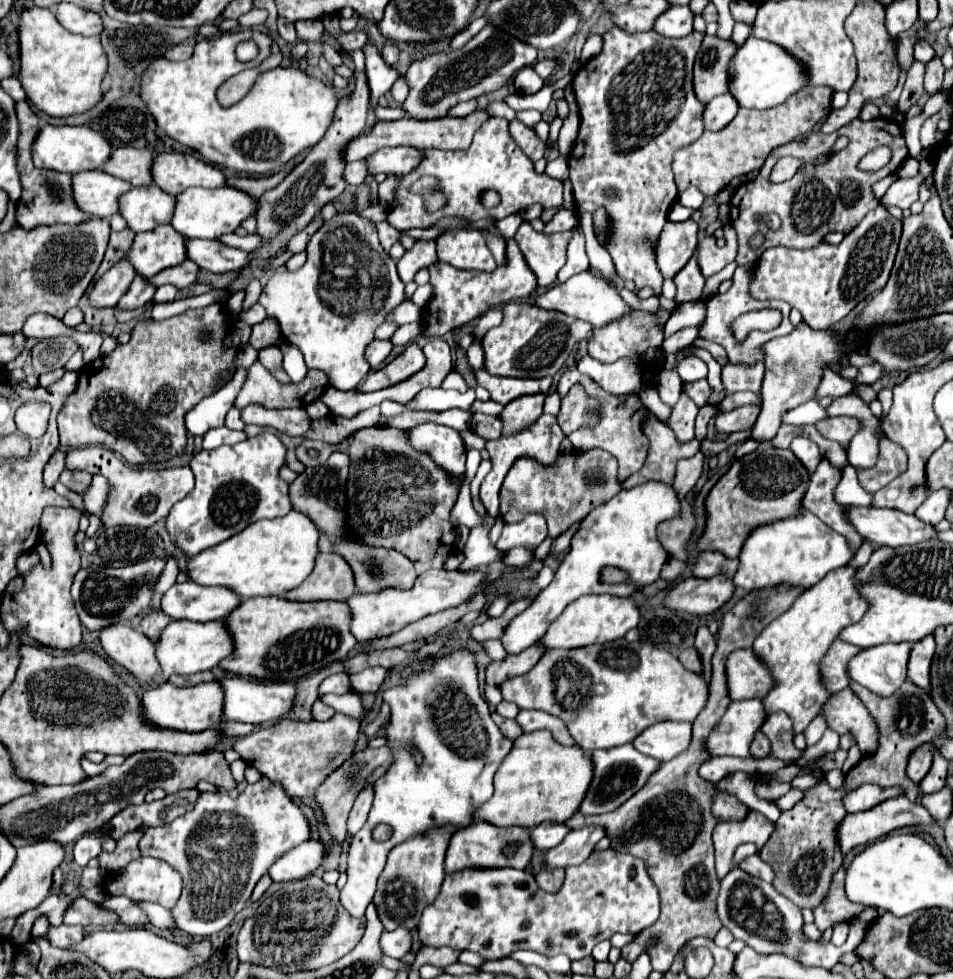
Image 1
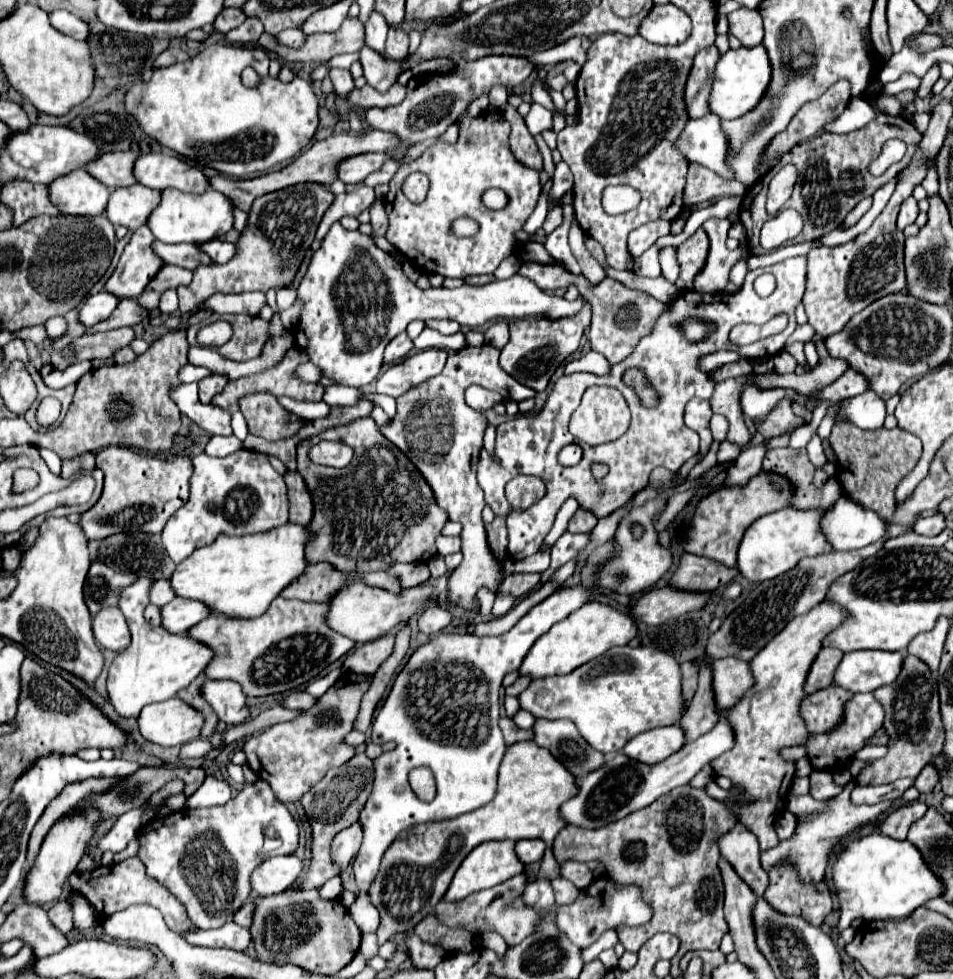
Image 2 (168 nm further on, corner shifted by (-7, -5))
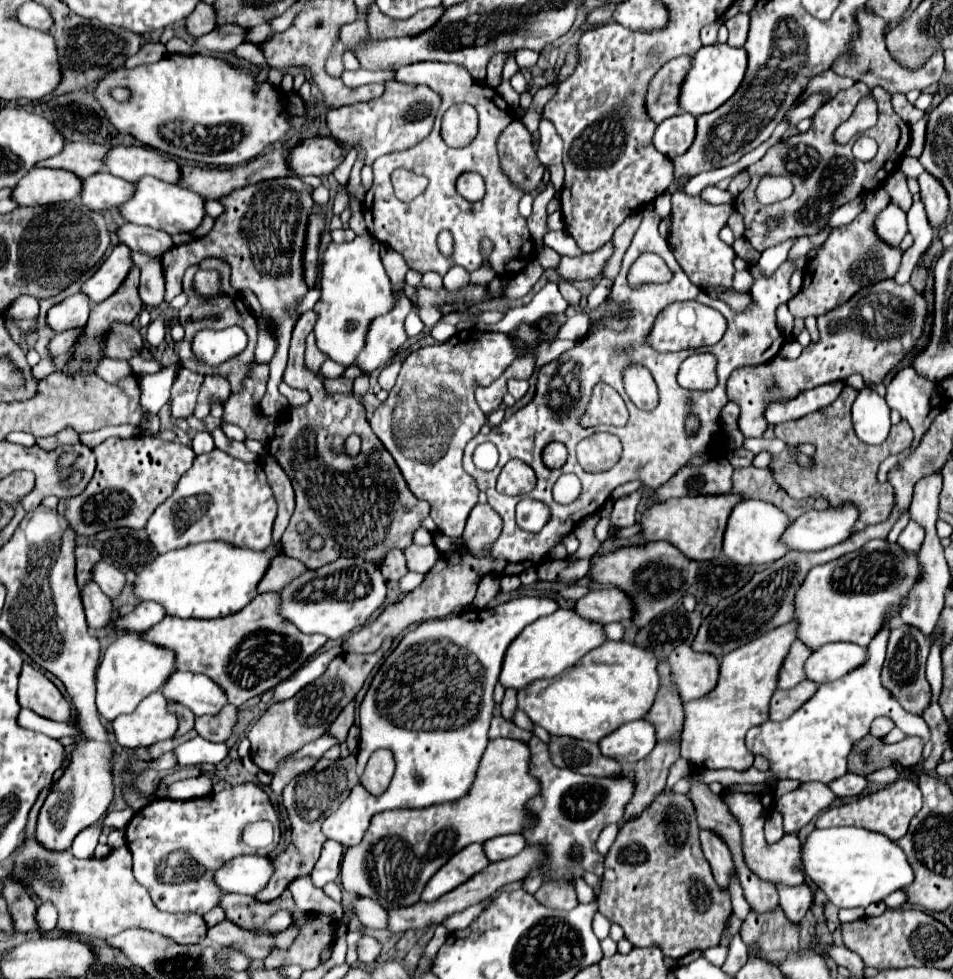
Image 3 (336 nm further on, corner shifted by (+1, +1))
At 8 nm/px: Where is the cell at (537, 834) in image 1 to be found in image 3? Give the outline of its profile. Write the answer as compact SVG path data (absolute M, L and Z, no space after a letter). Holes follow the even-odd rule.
M507 834L507 836L497 836L493 840L487 840L483 848L489 862L499 862L517 856L525 848L525 840L521 840L521 834Z

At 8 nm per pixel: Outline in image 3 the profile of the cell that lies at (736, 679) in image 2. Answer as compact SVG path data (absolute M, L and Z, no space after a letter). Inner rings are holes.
M679 644L669 654L669 666L671 682L679 690L683 702L705 696L705 692L713 690L713 684L717 684L719 660L711 654L693 652L687 644Z

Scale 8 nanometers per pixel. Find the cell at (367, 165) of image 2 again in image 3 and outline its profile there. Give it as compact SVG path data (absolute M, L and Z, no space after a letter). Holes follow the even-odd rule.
M313 136L289 148L287 164L295 176L325 176L341 164L347 150L331 136Z

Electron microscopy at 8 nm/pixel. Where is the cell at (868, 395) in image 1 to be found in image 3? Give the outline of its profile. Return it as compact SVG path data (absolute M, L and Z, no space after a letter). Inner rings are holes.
M863 388L853 402L853 426L865 444L881 444L891 430L891 408L875 390Z

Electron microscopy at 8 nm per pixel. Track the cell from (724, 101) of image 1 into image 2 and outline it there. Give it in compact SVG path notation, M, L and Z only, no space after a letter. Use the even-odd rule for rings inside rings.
M709 112L703 118L689 120L677 146L689 162L699 162L725 180L735 178L735 170L727 164L729 140L717 114Z

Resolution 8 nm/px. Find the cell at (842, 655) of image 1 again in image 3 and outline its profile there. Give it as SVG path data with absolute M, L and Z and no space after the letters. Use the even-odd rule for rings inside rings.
M793 640L789 654L783 660L783 666L779 670L777 676L777 688L793 688L795 684L805 680L805 672L803 672L803 664L809 658L811 650L805 648L805 644L801 644L801 640Z

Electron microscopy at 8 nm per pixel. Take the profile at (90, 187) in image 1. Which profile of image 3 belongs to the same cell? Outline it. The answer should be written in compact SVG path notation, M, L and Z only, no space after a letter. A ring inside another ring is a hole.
M35 166L27 172L25 180L11 190L11 198L19 206L41 206L53 202L65 202L79 196L81 180L65 170L51 170Z

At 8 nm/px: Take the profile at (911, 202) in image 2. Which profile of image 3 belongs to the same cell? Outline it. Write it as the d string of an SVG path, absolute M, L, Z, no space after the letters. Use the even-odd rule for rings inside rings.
M889 204L875 216L873 226L879 240L883 240L891 248L897 248L907 234L907 214L899 206Z

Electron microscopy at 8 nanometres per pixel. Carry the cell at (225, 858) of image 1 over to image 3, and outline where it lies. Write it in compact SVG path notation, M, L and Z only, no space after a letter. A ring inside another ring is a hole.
M239 784L193 800L155 798L127 824L125 838L133 854L135 880L149 890L155 906L165 912L197 912L203 916L217 906L217 900L223 894L213 888L213 872L235 856L271 854L279 842L279 820L267 794L259 786ZM259 820L273 824L275 840L257 850L243 840L243 832ZM173 852L185 856L171 856Z

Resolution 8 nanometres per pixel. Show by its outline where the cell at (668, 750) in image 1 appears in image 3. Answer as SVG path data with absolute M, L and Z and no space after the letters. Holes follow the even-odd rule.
M635 720L599 740L599 750L607 758L637 762L643 760L655 744L657 738L653 726L647 720Z

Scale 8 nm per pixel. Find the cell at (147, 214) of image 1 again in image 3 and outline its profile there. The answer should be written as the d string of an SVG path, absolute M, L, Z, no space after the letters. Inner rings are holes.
M95 172L95 176L83 178L81 188L81 204L85 204L89 210L105 212L117 208L117 204L123 204L127 196L133 194L133 184L125 182L121 178L115 178L109 172Z

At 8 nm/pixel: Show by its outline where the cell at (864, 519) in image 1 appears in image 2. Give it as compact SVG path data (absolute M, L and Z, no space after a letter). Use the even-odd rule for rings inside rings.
M839 498L833 510L825 514L821 526L835 550L859 550L883 540L889 522L851 498Z

